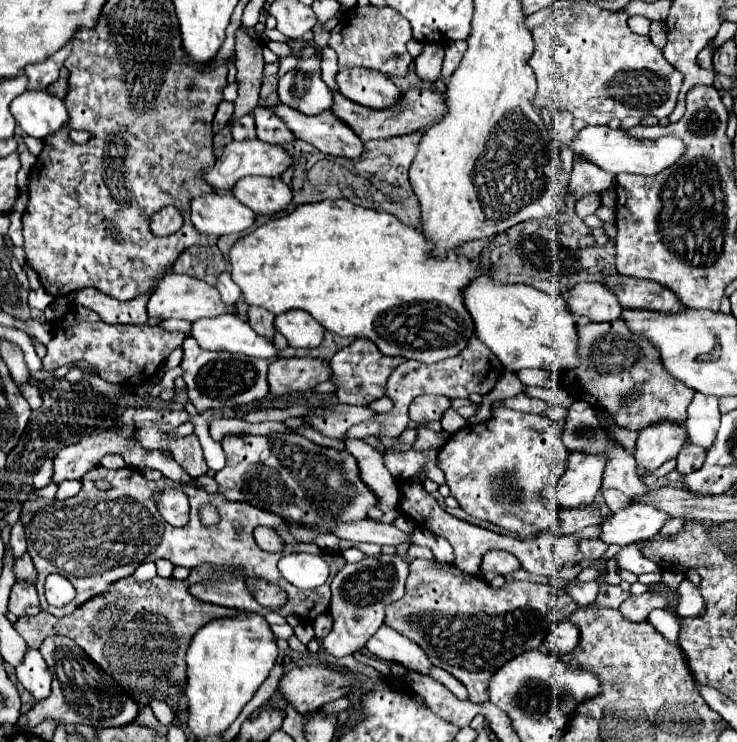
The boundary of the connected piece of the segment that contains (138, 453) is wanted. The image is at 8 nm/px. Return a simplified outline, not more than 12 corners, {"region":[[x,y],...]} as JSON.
{"region":[[113,425],[61,449],[53,483],[81,479],[107,453],[127,467],[157,469],[195,483],[169,455],[135,439],[137,427]]}

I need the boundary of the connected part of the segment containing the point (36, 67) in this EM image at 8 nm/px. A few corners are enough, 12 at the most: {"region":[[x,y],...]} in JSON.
{"region":[[71,43],[45,63],[25,67],[27,91],[47,89],[59,77]]}

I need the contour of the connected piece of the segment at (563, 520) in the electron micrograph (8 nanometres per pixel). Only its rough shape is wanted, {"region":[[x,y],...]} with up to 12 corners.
{"region":[[561,509],[561,533],[575,533],[605,519],[599,509]]}

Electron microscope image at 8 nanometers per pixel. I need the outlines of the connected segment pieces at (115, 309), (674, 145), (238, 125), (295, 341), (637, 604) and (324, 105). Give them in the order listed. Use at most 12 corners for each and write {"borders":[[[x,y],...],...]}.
{"borders":[[[95,287],[77,291],[105,323],[147,323],[147,295],[117,301]],[[585,127],[573,153],[601,169],[657,175],[685,153],[677,137],[633,139]],[[253,115],[231,121],[235,141],[255,139]],[[305,311],[277,315],[291,347],[321,345],[325,329]],[[631,595],[619,611],[631,621],[647,621],[653,609],[671,609],[673,599]],[[313,53],[279,79],[279,101],[305,115],[331,109]]]}

